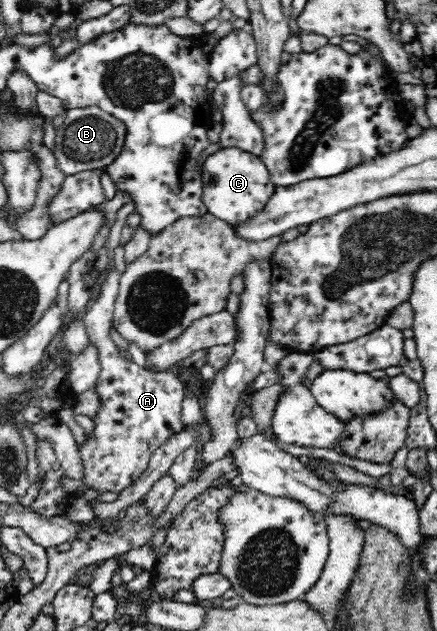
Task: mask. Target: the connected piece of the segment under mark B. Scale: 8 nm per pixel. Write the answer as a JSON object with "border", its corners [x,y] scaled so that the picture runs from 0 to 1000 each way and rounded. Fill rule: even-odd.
{"border":[[[224,168],[151,171],[146,193],[126,204],[128,220],[124,220],[119,242],[128,266],[146,279],[215,268],[215,254],[233,247],[233,239],[252,246],[270,246],[284,230],[286,208],[286,198],[272,189]]]}

